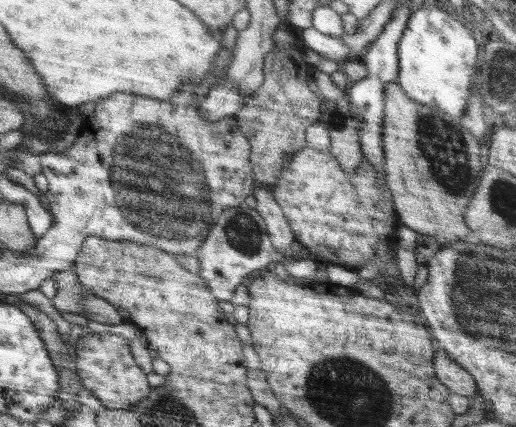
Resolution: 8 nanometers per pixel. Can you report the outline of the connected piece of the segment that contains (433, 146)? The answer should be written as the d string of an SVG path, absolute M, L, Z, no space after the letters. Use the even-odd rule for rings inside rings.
M397 81L389 82L384 87L384 116L381 128L381 137L382 152L384 155L384 179L387 187L390 189L395 214L398 218L399 224L411 228L413 231L419 233L419 235L434 239L441 248L452 243L464 241L466 236L468 236L468 234L472 234L472 232L467 227L463 214L465 208L470 202L470 196L472 196L474 191L478 188L484 170L480 164L480 144L478 139L470 133L465 126L460 124L459 119L454 118L452 115L446 114L446 112L438 110L436 107L430 107L421 103L414 103L414 101L404 94L404 91L401 89L401 86L397 83Z

